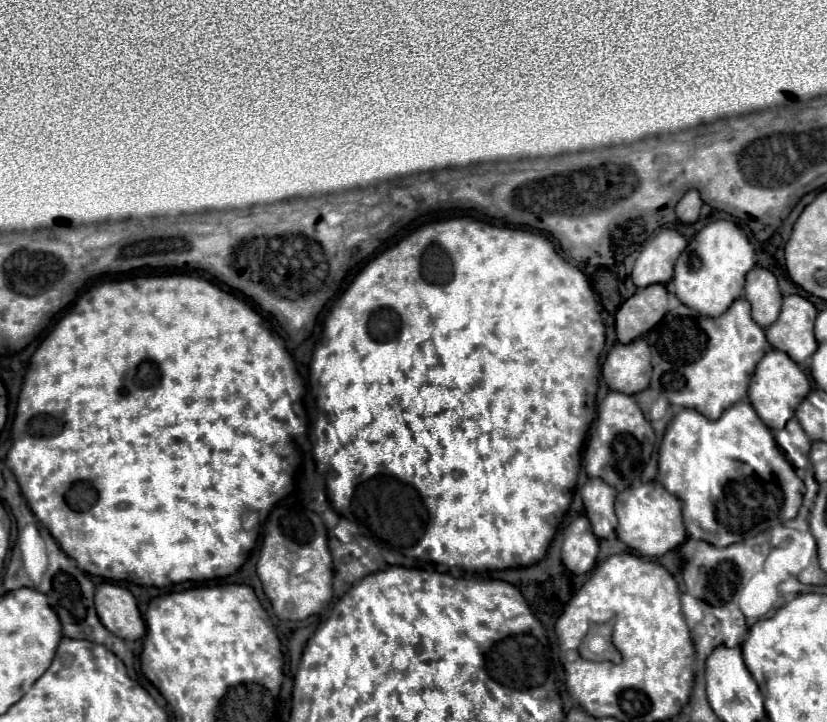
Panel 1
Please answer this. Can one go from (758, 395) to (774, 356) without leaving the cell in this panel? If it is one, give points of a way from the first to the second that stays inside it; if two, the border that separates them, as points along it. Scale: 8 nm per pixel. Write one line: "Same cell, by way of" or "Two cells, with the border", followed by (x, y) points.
Same cell, by way of (762, 384), (771, 374)

